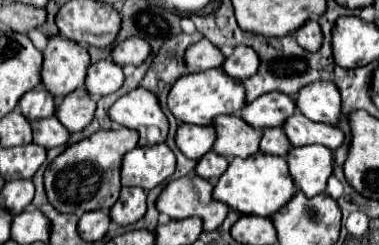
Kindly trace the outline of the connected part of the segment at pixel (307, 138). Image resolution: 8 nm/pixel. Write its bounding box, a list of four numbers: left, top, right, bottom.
[282,110,344,150]

